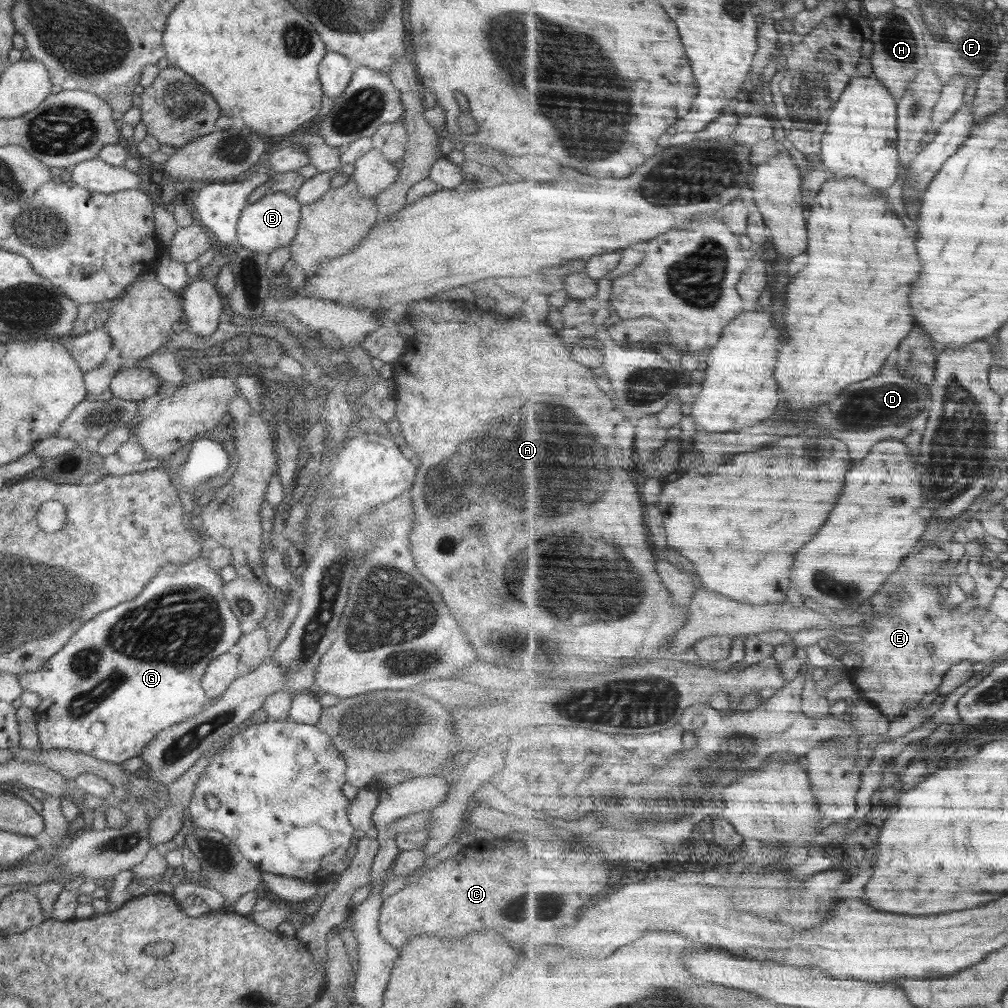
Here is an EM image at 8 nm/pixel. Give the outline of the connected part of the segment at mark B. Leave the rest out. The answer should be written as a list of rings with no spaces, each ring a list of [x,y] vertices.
[[[282,192],[266,195],[241,211],[237,227],[237,247],[268,255],[276,248],[288,247],[297,234],[300,216],[301,206],[296,198],[288,197]]]

